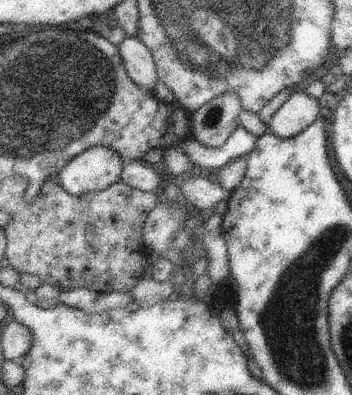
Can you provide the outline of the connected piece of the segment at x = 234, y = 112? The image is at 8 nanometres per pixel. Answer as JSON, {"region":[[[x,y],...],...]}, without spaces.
{"region":[[[237,91],[214,96],[192,113],[192,136],[203,146],[218,149],[239,127],[242,100]]]}

